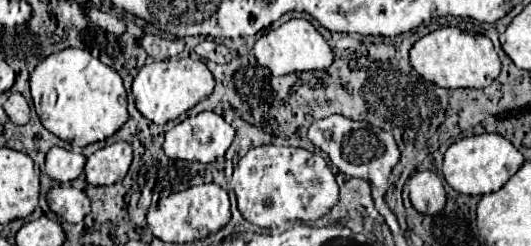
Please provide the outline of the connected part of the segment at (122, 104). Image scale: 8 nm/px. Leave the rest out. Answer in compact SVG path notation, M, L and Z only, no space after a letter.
M88 46L51 53L31 73L31 97L33 97L33 105L35 105L35 111L37 111L43 127L47 131L53 131L53 135L67 141L73 147L87 147L89 143L111 137L129 117L127 93L125 93L121 77L117 75L115 69L111 69L111 67L103 65L99 59L95 59Z

